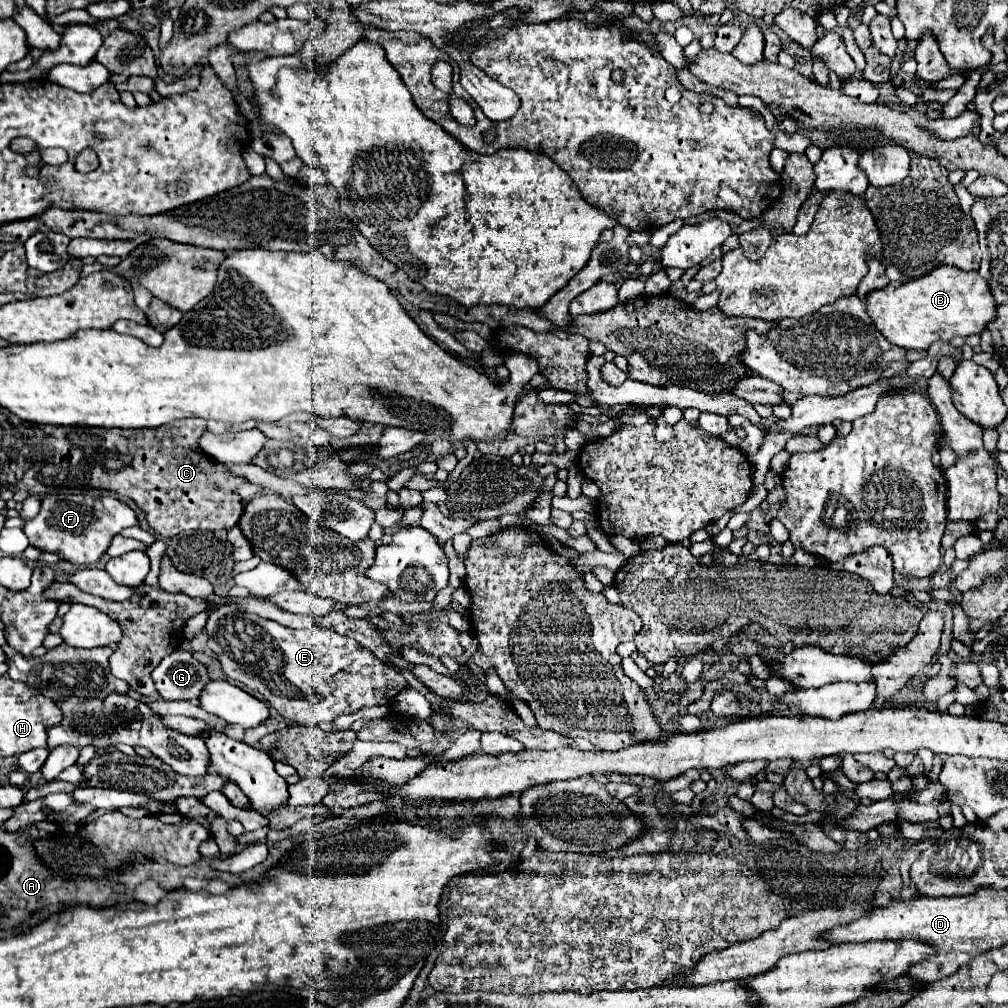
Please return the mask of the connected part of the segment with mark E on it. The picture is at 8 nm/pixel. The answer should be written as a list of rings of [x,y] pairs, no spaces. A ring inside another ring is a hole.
[[[229,603],[211,609],[205,629],[209,635],[207,645],[221,661],[223,673],[241,683],[247,691],[257,693],[281,717],[285,717],[291,723],[317,727],[323,721],[333,721],[339,715],[355,713],[361,707],[389,705],[395,699],[395,695],[407,687],[407,681],[401,673],[383,665],[383,661],[379,661],[369,649],[361,647],[355,639],[343,637],[331,629],[283,627],[255,613],[243,613],[237,605]]]

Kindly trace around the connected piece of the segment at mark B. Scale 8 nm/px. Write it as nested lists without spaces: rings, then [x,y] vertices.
[[[951,265],[937,267],[925,277],[907,283],[889,283],[885,289],[867,297],[869,317],[877,329],[903,349],[927,351],[935,341],[951,341],[953,337],[981,335],[981,331],[997,317],[997,303],[989,283],[977,271],[961,271]]]

